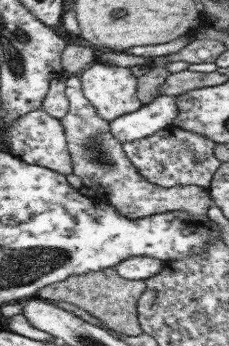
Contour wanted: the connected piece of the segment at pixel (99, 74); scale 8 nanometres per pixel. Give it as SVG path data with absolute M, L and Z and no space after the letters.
M95 62L79 74L84 96L98 114L109 123L117 116L137 111L142 106L137 98L138 77L128 67L119 67L107 62Z

